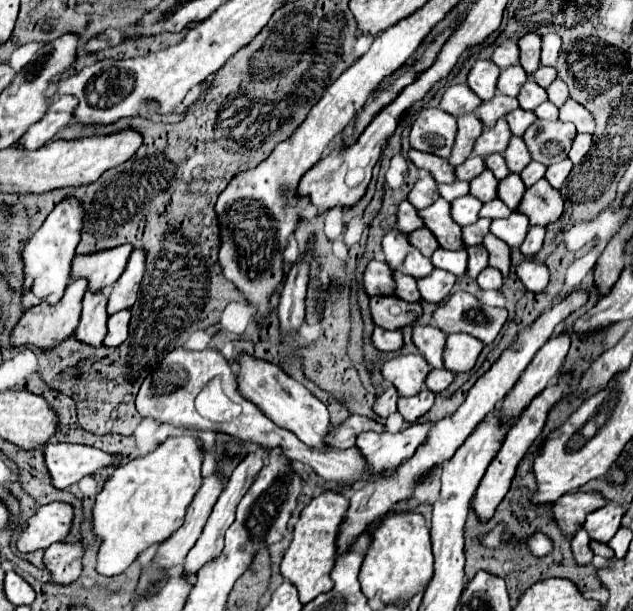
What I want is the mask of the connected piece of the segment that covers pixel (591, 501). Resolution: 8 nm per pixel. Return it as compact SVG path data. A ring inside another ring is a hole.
M566 493L552 505L550 517L558 523L562 535L574 537L586 515L602 505L606 505L606 501L600 493Z

